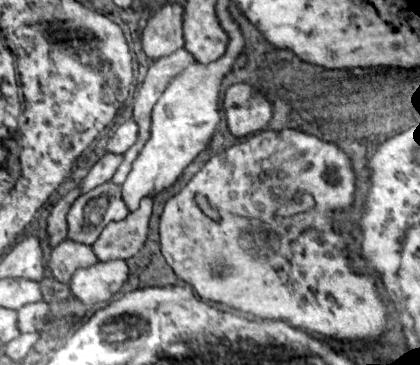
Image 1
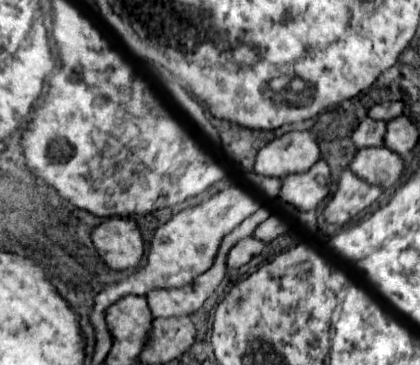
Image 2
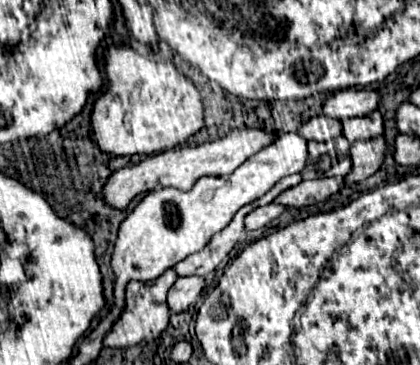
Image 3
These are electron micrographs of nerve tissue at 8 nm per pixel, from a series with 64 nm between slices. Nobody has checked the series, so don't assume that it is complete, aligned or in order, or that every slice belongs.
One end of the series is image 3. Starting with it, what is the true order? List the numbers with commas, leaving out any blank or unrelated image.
3, 1, 2

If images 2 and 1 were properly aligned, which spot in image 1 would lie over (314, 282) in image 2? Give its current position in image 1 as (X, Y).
(53, 124)

